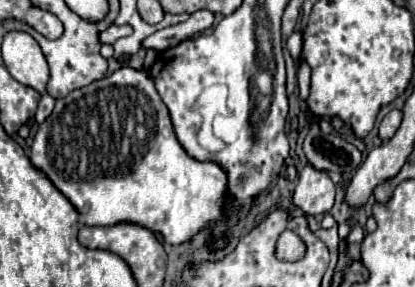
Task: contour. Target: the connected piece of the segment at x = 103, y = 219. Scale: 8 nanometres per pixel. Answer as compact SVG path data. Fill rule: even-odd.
M121 67L89 87L75 89L67 97L57 99L53 113L39 125L29 159L79 211L81 225L135 223L161 233L165 243L177 245L219 219L225 203L227 175L219 165L211 161L199 163L185 153L147 69Z

